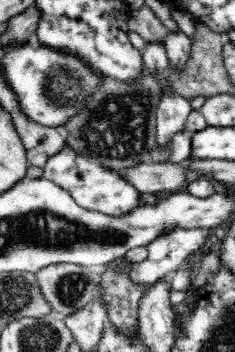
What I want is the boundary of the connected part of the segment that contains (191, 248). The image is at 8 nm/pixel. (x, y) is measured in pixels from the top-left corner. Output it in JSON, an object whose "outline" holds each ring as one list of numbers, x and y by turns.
{"outline":[[198,227,198,228,171,228,161,235,157,236,157,239,153,239,153,243,146,245,148,250,148,257,143,262,131,262,130,277,134,280,132,283,140,285,140,287,147,287,147,285,153,285,153,283,170,277,186,263,186,259,189,259,191,255,203,252,202,248,205,244,209,244,210,235,214,233,217,227]]}

